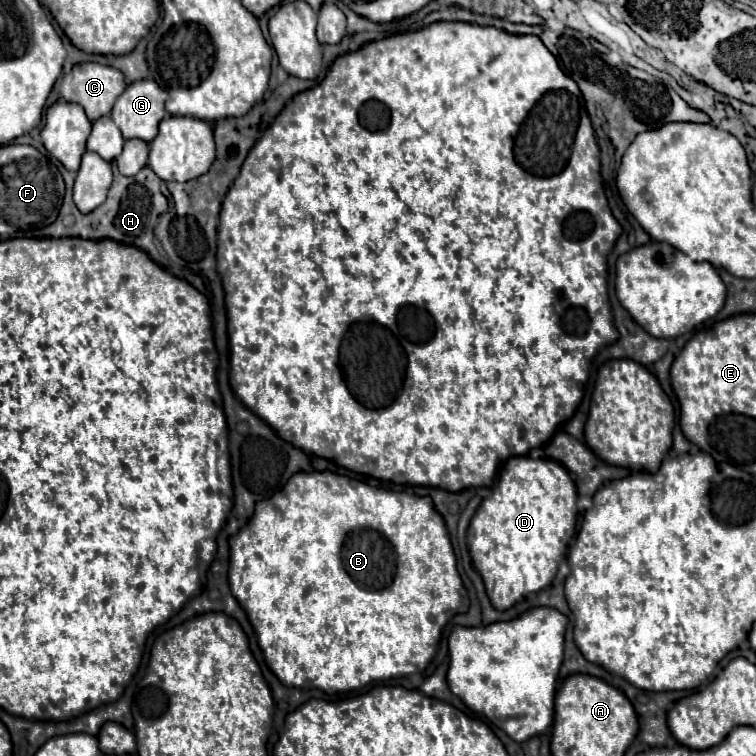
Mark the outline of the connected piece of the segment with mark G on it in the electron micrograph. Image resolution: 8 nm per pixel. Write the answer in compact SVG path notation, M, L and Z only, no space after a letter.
M142 79L126 87L116 99L110 117L124 133L124 139L142 139L150 143L158 133L158 123L166 115L166 99L168 93L152 79Z

